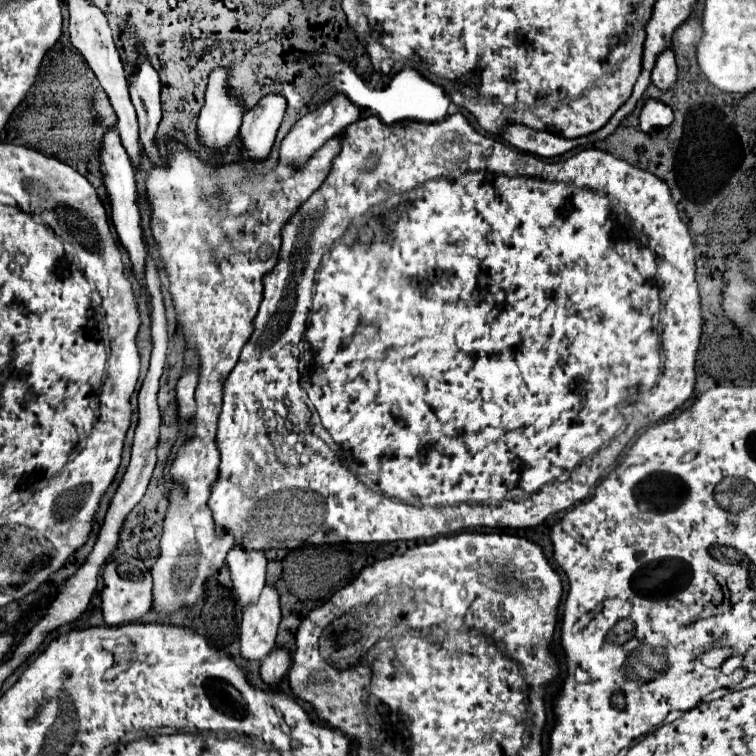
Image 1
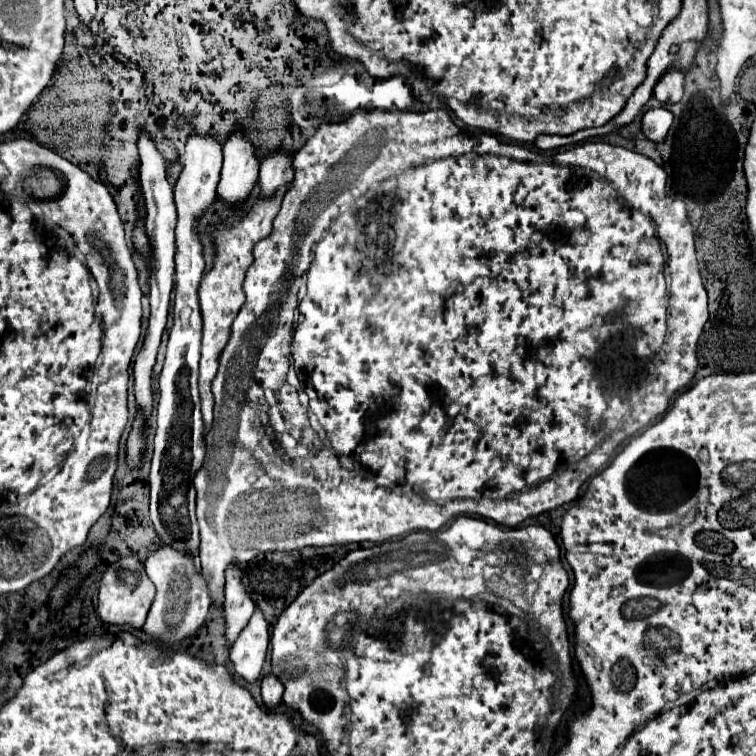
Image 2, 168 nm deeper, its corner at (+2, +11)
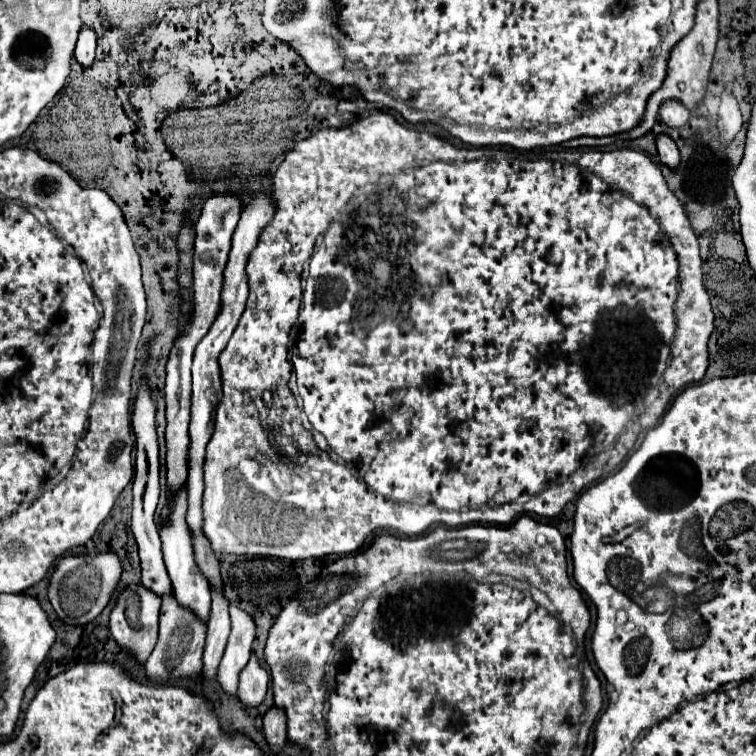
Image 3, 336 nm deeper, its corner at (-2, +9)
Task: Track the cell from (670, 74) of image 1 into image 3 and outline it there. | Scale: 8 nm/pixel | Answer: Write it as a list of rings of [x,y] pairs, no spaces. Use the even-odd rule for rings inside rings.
[[[668,99],[660,107],[660,117],[666,125],[684,125],[688,115],[690,115],[690,111],[678,99]]]

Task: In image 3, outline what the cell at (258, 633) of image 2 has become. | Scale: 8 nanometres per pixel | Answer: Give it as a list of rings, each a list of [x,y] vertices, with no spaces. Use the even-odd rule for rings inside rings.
[[[252,655],[240,673],[238,697],[244,705],[260,705],[264,701],[266,689],[268,689],[268,673],[260,665],[256,655]]]

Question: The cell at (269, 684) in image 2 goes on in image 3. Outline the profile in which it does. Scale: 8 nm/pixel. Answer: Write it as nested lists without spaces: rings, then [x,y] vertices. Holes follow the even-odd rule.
[[[272,705],[264,715],[264,735],[272,749],[280,749],[286,741],[286,713],[282,707]]]

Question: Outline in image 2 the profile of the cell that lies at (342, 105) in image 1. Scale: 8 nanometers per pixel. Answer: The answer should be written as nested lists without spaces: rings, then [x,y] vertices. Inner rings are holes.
[[[286,153],[270,155],[260,163],[260,175],[258,175],[260,197],[272,197],[280,187],[292,181],[294,169],[290,167],[290,163],[292,157]]]

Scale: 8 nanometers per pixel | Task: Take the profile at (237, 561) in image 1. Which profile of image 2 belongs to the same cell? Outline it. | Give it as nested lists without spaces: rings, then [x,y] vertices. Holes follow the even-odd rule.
[[[234,565],[232,569],[226,569],[226,589],[224,589],[224,621],[226,621],[226,647],[232,647],[232,643],[236,641],[238,633],[246,627],[246,623],[250,621],[252,613],[254,613],[254,603],[248,597],[248,593],[244,591],[242,583],[240,583],[240,567]]]

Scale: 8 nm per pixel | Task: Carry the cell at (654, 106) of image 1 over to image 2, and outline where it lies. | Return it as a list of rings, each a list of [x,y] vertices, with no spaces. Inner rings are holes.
[[[650,109],[642,117],[642,133],[648,141],[662,143],[672,125],[672,113],[668,109]]]

